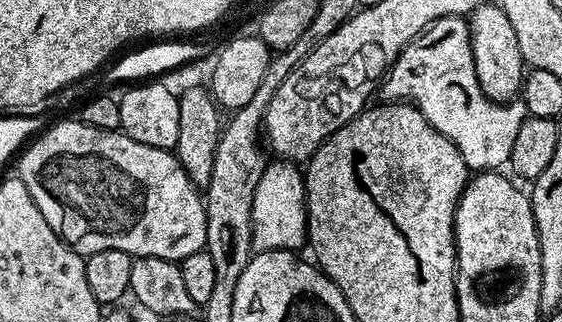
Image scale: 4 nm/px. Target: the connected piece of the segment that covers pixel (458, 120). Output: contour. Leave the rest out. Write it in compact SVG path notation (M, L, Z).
M445 17L426 28L421 34L421 44L417 46L418 53L426 57L426 77L418 77L422 69L418 65L402 65L398 63L393 66L392 73L402 77L395 85L383 84L380 93L390 103L409 103L417 107L428 119L440 135L444 135L460 151L466 168L471 171L498 171L509 166L512 155L512 143L516 143L516 134L520 132L520 123L524 123L528 116L525 108L499 107L495 101L487 101L484 91L480 91L480 83L476 79L474 70L474 56L470 50L470 27L466 17Z

